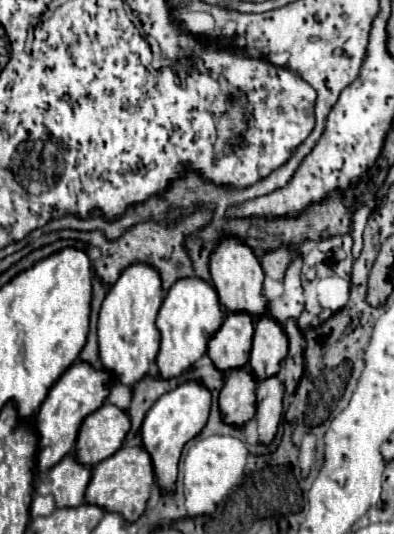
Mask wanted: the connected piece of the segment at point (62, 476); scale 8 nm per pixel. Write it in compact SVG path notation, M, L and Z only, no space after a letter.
M65 455L51 467L45 479L37 485L39 495L51 495L57 507L79 507L85 503L85 489L91 479L91 469L79 465L73 455Z

